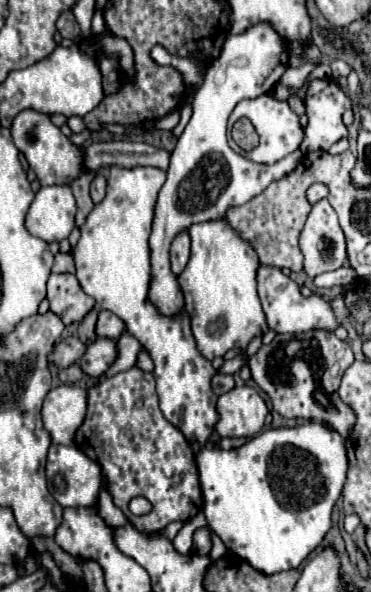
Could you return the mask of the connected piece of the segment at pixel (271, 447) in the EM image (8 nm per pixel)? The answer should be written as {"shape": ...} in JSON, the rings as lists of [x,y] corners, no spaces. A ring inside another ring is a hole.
{"shape":[[[304,421],[296,427],[268,429],[252,437],[240,449],[200,449],[196,453],[202,495],[206,491],[204,515],[222,543],[262,573],[280,573],[300,563],[322,543],[332,527],[332,509],[342,495],[348,471],[346,441],[322,423]]]}

